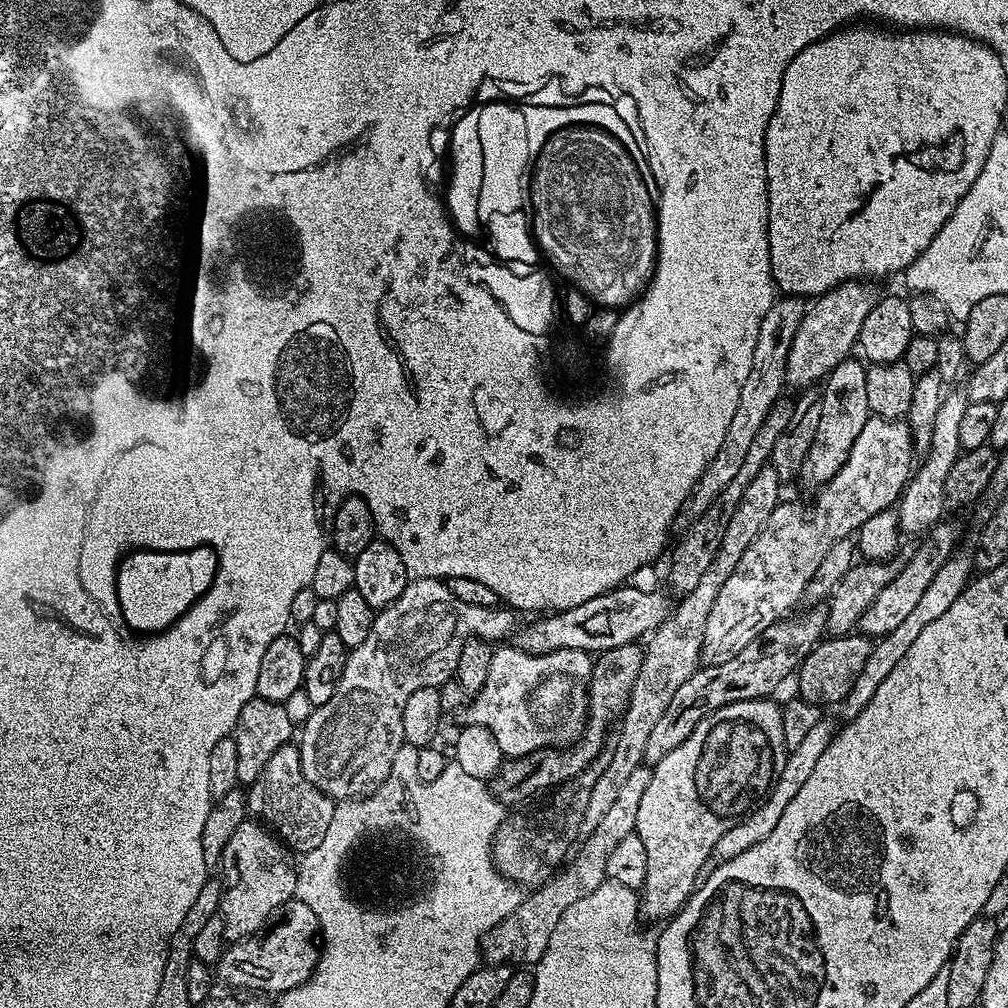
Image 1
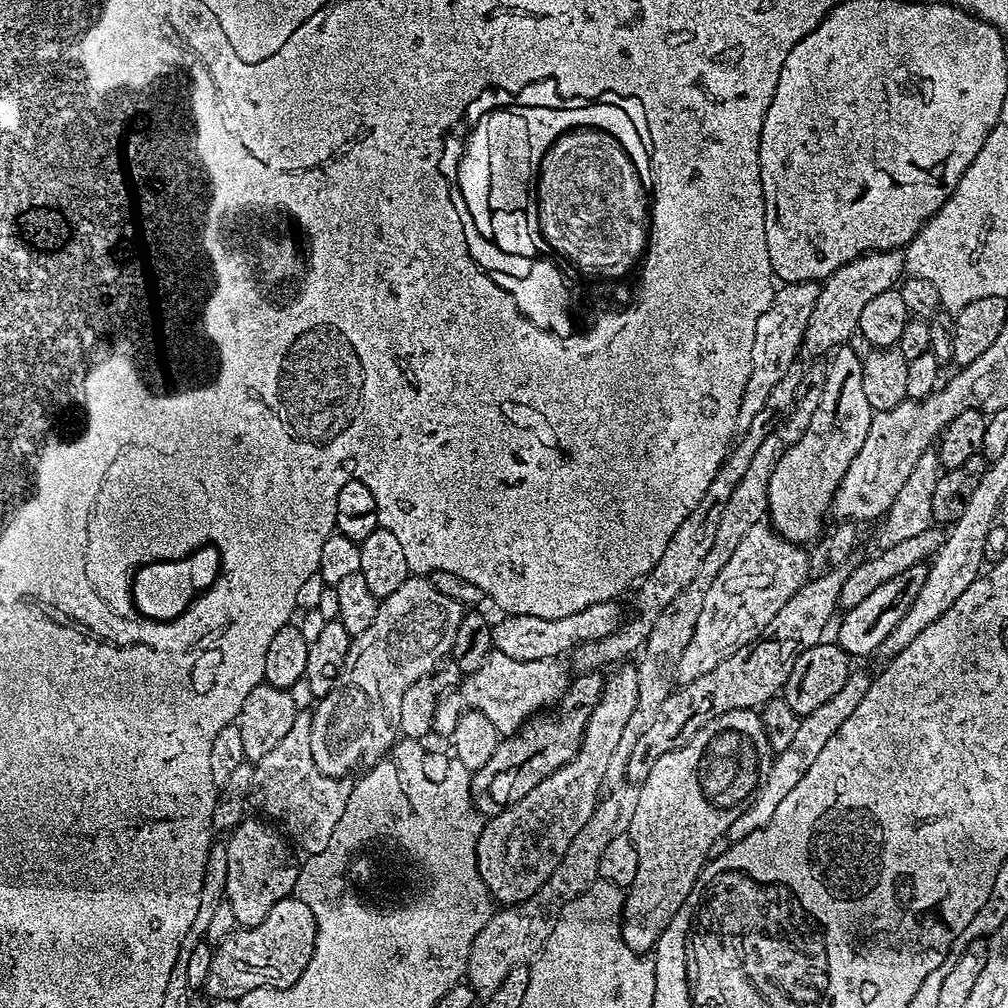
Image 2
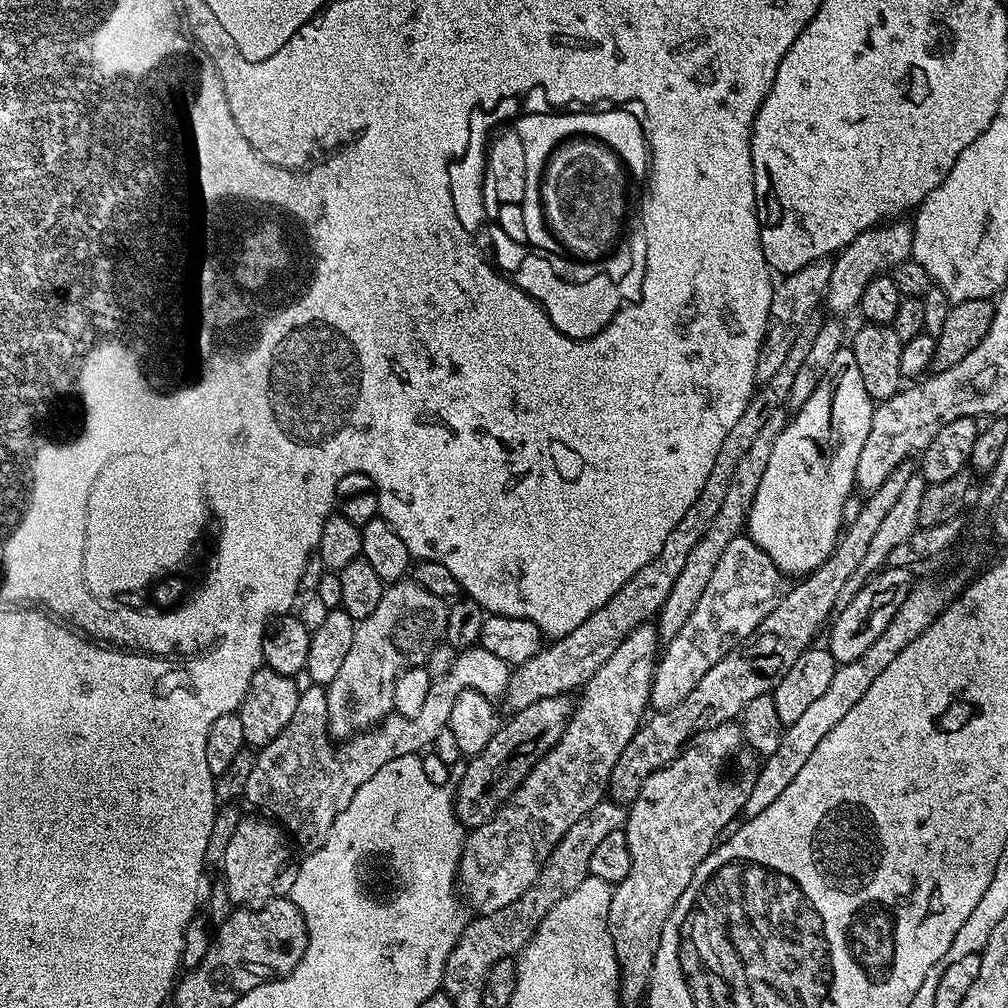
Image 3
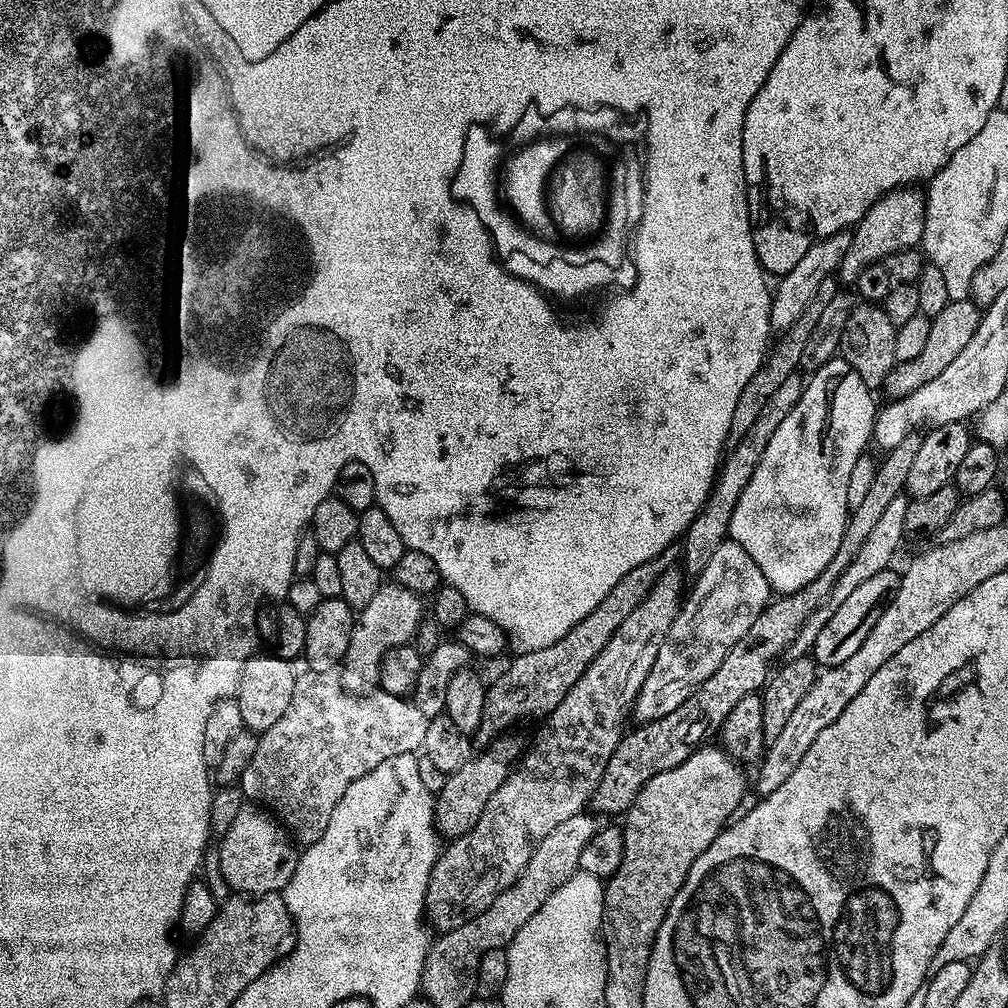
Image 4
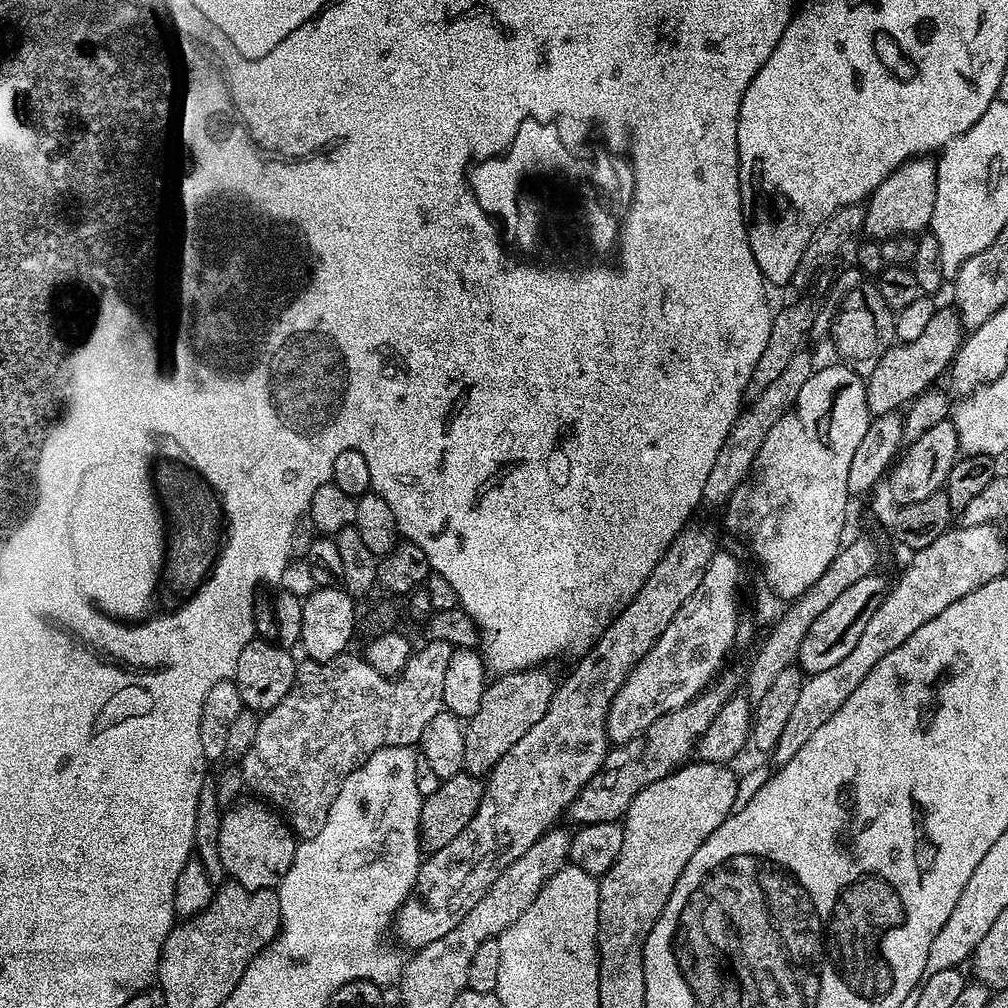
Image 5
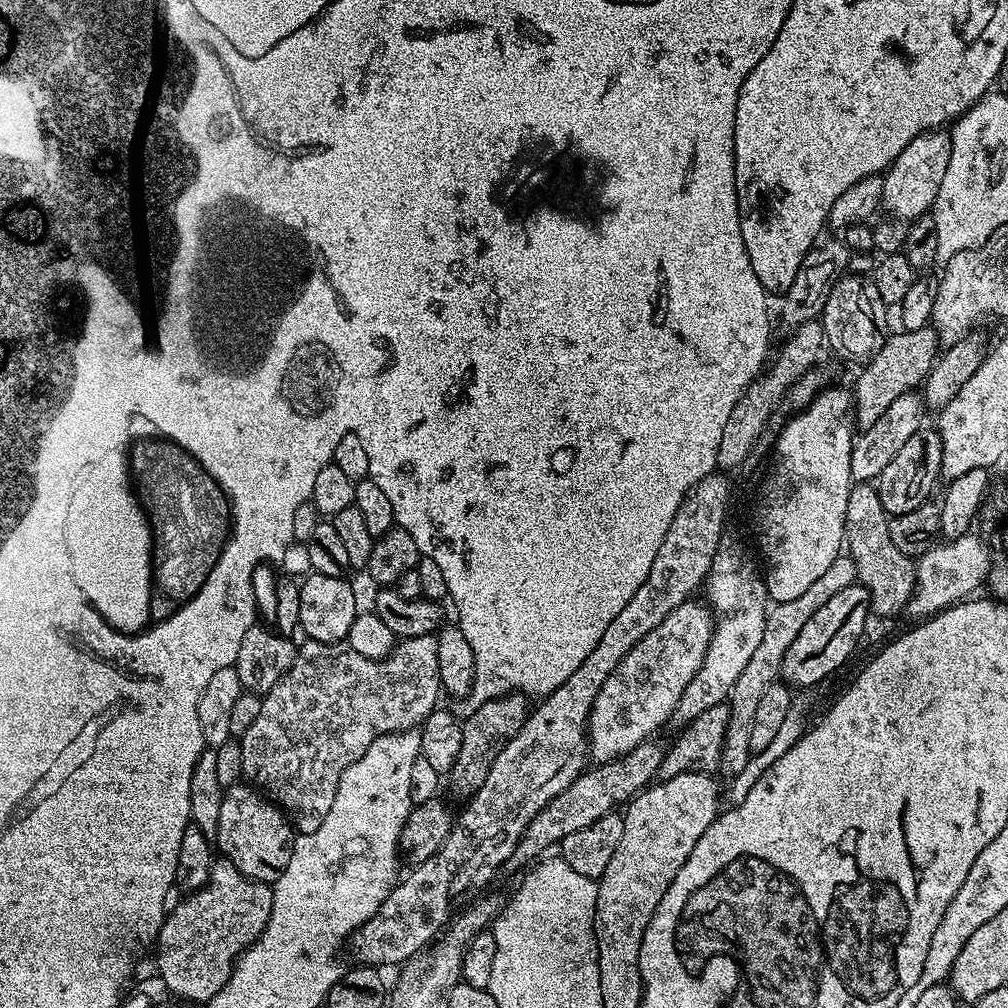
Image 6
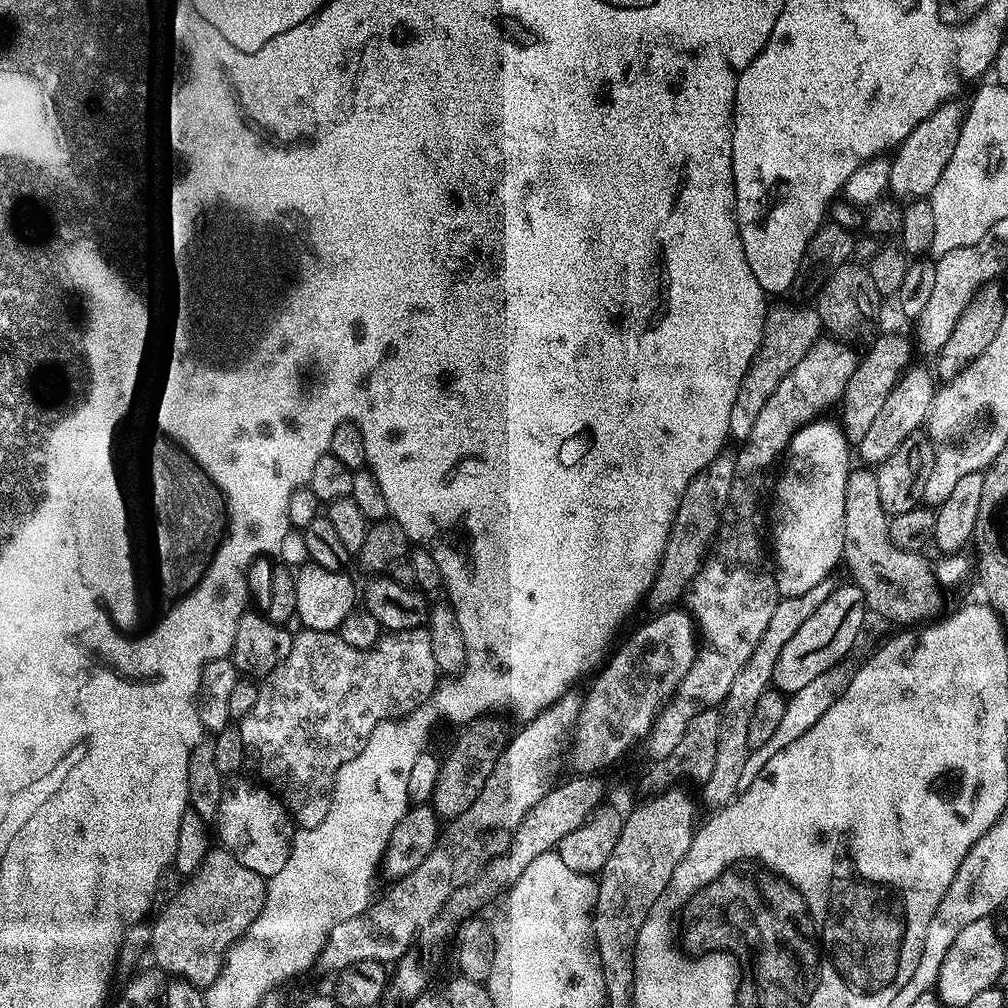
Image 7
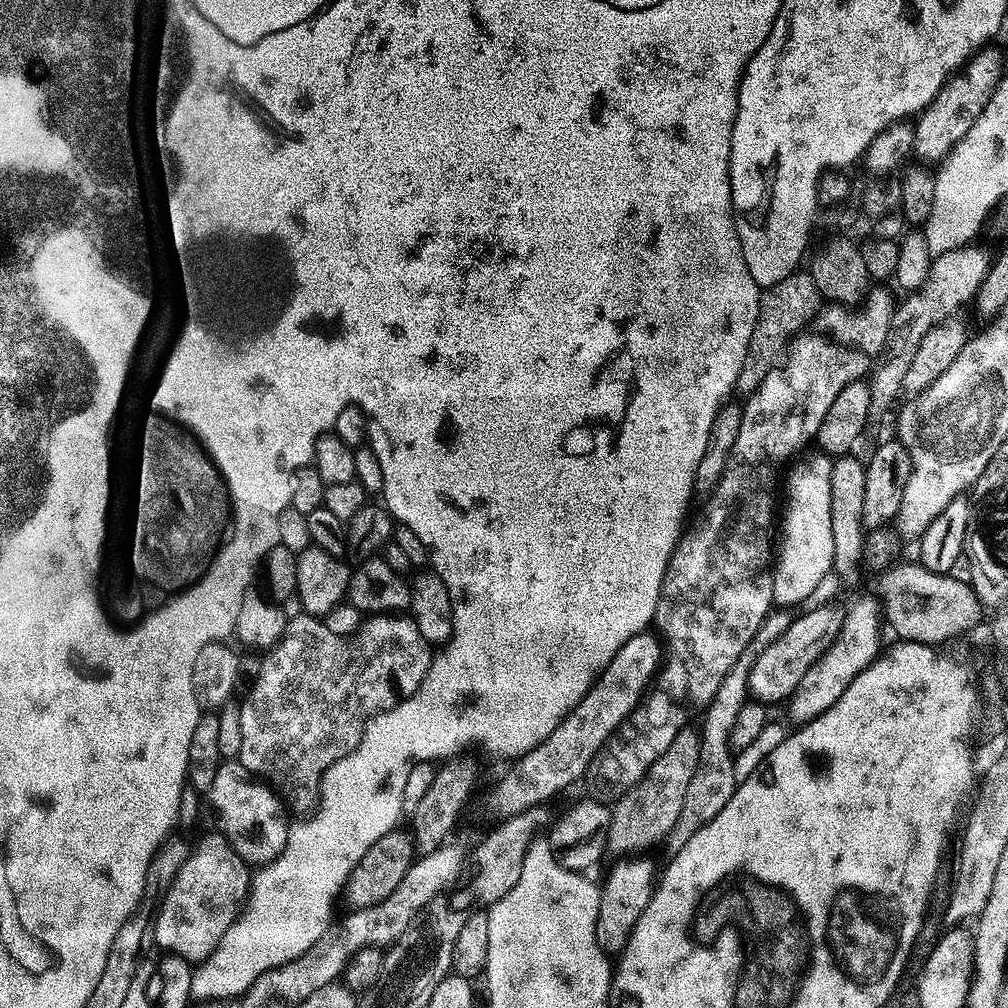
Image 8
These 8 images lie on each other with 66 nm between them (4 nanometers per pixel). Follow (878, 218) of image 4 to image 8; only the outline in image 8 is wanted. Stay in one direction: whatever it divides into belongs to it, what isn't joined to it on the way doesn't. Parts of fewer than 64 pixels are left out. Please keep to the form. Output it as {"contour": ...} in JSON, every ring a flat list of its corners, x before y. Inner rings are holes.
{"contour":[[989,46,977,52,959,74,947,80,942,90,938,90,938,94,915,121,916,133,912,146,915,159,925,160,924,164,928,166,943,162,952,152,952,148,958,146,962,138,966,138,966,130,974,126,978,114,982,114,986,102,990,102,994,90,1005,76,1004,56,996,46]]}

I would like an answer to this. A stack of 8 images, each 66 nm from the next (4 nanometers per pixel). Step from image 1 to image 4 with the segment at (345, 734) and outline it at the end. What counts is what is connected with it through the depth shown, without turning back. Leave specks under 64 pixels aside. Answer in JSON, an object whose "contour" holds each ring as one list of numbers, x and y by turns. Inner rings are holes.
{"contour":[[384,582,377,594,375,594,374,598,371,599,369,603,367,603,366,607,358,612,358,615,355,617,354,623,352,625,352,633,350,634,350,646,346,650,346,654,344,655,344,659,342,661,342,669,344,668,344,673,339,673,338,679,345,691,348,694,368,694,373,691,379,685,380,682,380,668,384,664,384,658,388,655,389,652,392,651,393,648,403,648,405,646,411,645,413,643,414,637,412,635,415,634,416,631,420,628,420,619,423,618,425,612,426,616,426,604,425,601,418,594,414,594,410,590,406,590,398,583,395,582]]}

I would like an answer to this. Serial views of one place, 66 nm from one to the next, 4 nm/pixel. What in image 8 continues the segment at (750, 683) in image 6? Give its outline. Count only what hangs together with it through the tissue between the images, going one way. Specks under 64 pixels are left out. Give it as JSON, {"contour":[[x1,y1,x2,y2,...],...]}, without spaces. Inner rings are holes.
{"contour":[[780,606,768,613,767,618,758,626,758,634,750,638,750,643,742,650,738,662,730,666,730,674,722,678,722,686,718,686,718,694,708,703,708,707,702,713,704,726,699,727,700,740,700,765,690,778,690,786,686,790,686,798,682,798,682,814,678,814,678,822,672,827,670,844,673,849,686,846,690,838,694,838,701,832,702,826,712,823,714,817,719,816,722,806,726,806,736,794,737,780,735,778,734,749,732,746,732,731,734,722,738,719,738,712,750,699,748,679,754,670,754,664,758,662,759,655,777,640,779,636,792,624,794,616,787,607]]}

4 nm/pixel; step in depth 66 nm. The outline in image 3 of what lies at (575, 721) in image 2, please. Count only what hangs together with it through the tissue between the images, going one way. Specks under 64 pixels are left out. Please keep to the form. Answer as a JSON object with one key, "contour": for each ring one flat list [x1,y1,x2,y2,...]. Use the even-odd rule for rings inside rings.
{"contour":[[571,695,555,696,554,698,542,698,542,702,534,702,534,706,526,706,520,712,513,712,507,718,508,721,501,723,496,729,494,738,482,746,477,756,467,761,468,769,460,776,460,785,454,788,454,807,456,816,465,829,471,830,482,826,491,816,512,797,512,791,534,770,534,766,540,759,549,752,562,738,564,728,568,725,568,719,572,716,574,700]]}

